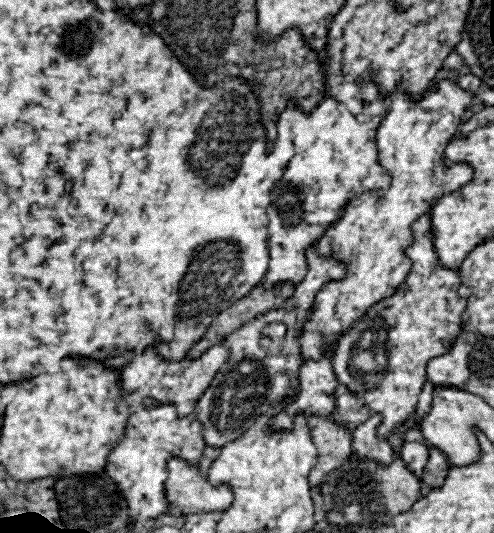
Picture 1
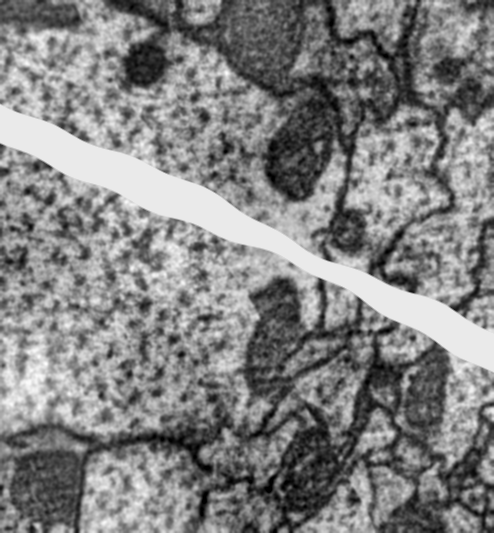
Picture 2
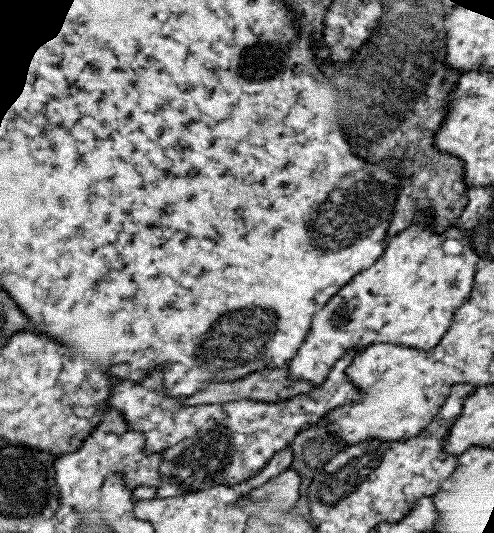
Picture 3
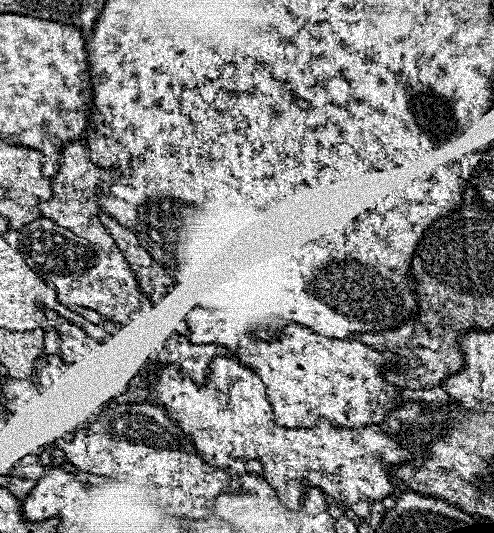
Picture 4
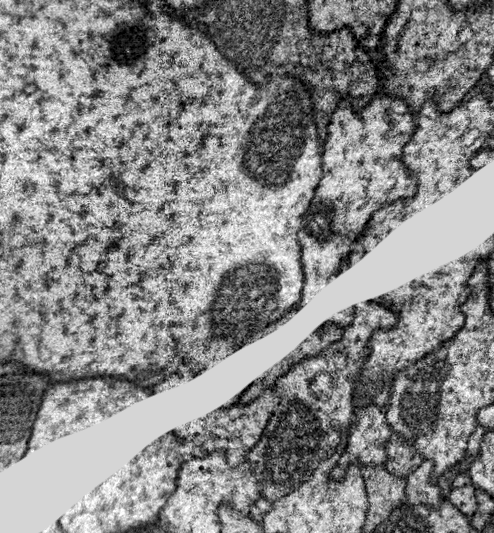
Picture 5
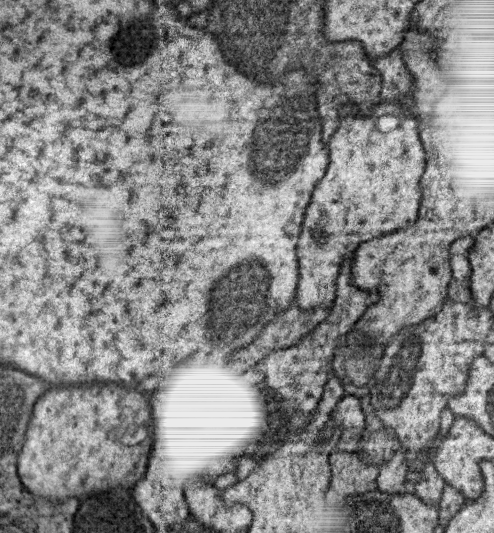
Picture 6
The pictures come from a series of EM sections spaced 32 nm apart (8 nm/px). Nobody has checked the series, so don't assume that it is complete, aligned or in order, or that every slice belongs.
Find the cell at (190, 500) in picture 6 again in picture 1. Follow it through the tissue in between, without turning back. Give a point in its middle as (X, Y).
(187, 488)

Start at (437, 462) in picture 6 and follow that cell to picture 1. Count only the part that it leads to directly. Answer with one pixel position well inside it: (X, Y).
(452, 426)

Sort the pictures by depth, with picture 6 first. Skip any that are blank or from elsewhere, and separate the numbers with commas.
6, 3, 4, 2, 5, 1

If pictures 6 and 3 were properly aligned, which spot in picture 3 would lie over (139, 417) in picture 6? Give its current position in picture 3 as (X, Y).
(98, 394)

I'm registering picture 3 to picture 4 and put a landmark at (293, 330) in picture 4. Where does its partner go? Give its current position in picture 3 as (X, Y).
(350, 293)

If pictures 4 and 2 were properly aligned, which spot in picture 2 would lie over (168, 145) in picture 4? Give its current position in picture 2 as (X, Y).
(198, 358)

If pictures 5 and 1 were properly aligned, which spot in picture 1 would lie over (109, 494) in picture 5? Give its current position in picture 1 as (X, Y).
(53, 433)

